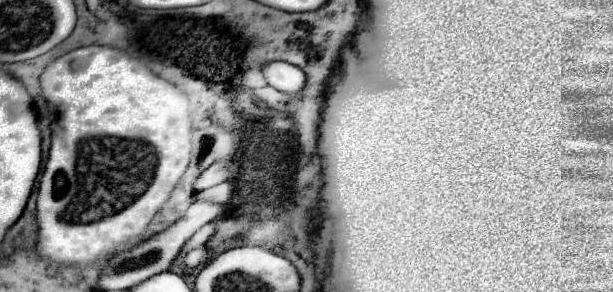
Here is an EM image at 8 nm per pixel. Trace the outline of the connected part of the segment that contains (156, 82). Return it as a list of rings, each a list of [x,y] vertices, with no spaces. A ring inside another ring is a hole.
[[[85,46],[71,50],[49,62],[39,82],[41,88],[51,88],[45,92],[45,98],[51,112],[55,112],[55,120],[51,122],[51,150],[37,198],[37,248],[43,258],[59,264],[95,264],[109,258],[109,254],[117,248],[137,240],[139,234],[147,230],[149,222],[183,176],[185,160],[189,164],[191,154],[189,98],[175,84],[153,74],[143,62],[139,62],[139,58],[133,58],[123,50],[111,46]],[[115,142],[119,142],[119,146],[123,146],[123,142],[135,142],[135,146],[143,146],[143,150],[111,150]],[[81,164],[89,164],[91,168],[87,172],[81,172]]]

